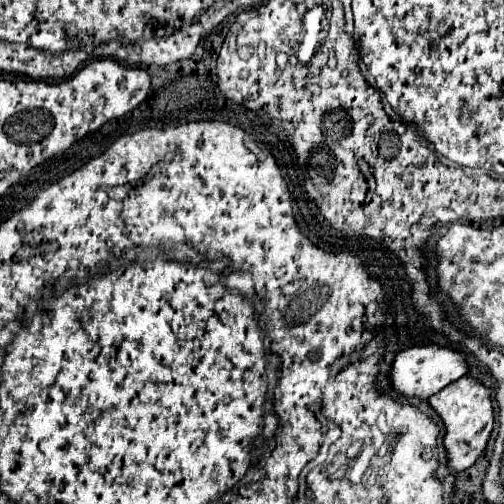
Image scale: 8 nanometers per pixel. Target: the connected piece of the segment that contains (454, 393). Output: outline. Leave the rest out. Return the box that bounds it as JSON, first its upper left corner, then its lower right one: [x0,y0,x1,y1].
[429,375,493,473]

